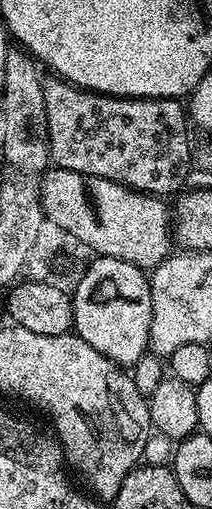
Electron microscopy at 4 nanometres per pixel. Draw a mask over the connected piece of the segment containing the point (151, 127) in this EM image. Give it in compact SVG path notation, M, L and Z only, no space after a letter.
M59 78L45 79L43 86L48 111L49 150L55 167L81 172L89 178L97 176L113 180L127 188L161 198L168 198L171 192L179 193L185 187L183 184L188 180L192 164L194 168L194 144L192 148L188 141L190 116L179 99L132 100L129 96L104 96L101 92L77 88Z

